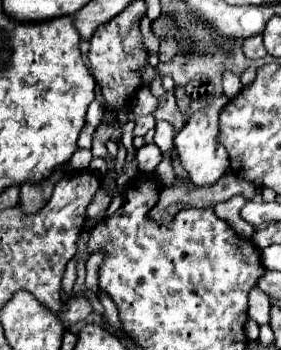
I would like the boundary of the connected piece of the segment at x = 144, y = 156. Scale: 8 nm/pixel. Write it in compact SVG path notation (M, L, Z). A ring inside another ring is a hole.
M148 143L136 151L138 169L143 173L154 173L158 163L162 161L162 153L154 143Z

